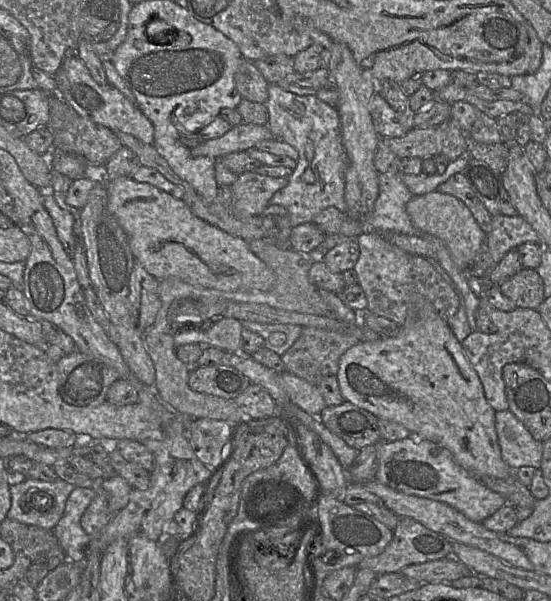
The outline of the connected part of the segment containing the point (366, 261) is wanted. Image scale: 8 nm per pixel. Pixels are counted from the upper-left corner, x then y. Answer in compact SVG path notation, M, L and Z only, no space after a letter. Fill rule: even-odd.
M373 230L362 233L356 241L360 253L354 269L367 297L367 313L383 316L402 326L410 312L416 312L429 301L445 322L454 316L459 306L458 296L451 278L435 258L409 254Z

